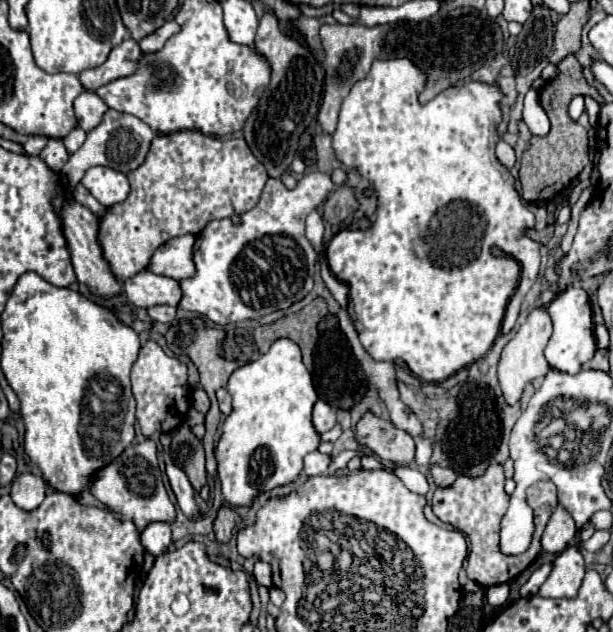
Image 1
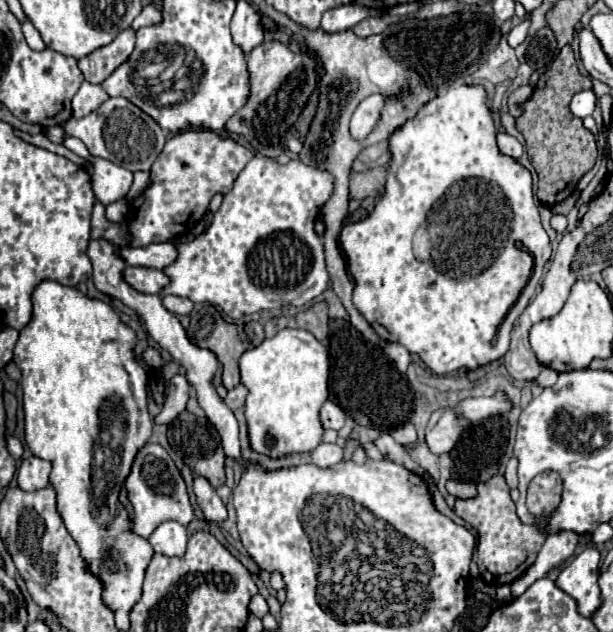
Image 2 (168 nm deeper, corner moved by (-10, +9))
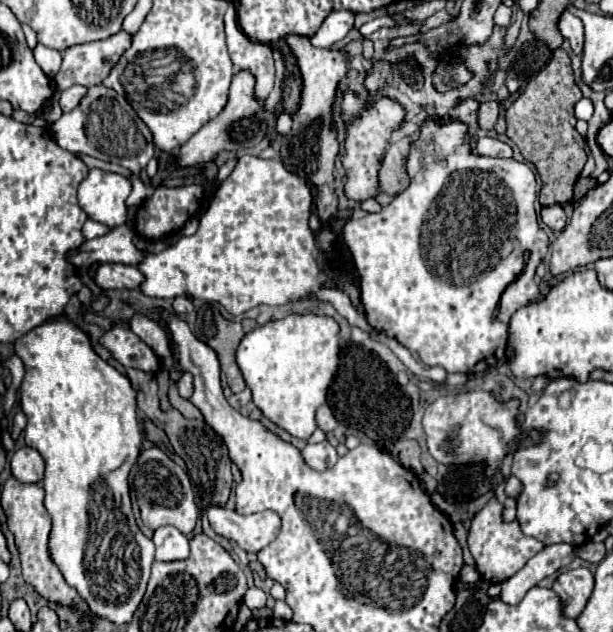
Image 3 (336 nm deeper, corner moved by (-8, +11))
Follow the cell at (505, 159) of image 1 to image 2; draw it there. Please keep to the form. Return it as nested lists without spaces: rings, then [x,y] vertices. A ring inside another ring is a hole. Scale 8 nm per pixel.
[[[498,133],[498,147],[502,153],[506,153],[514,159],[520,159],[524,153],[524,147],[520,145],[520,141],[508,133]]]

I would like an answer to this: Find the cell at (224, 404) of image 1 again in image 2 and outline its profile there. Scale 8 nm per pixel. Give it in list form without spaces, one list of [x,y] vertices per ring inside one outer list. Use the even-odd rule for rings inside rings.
[[[236,385],[234,389],[230,389],[228,391],[228,395],[226,395],[226,405],[234,411],[234,409],[238,409],[238,407],[244,407],[244,399],[246,399],[246,387],[244,385]]]

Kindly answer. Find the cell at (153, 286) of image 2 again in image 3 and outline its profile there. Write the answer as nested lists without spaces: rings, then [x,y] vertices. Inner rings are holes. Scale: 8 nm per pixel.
[[[102,263],[94,273],[94,281],[100,289],[136,289],[142,283],[142,273],[134,265]]]

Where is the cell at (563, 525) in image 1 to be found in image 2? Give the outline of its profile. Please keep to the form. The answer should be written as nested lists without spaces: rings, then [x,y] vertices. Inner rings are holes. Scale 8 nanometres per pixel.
[[[556,531],[556,533],[550,533],[534,561],[534,565],[520,577],[512,583],[512,595],[518,597],[522,595],[534,581],[542,579],[552,567],[560,565],[562,561],[566,561],[574,549],[578,545],[578,533],[574,531]]]

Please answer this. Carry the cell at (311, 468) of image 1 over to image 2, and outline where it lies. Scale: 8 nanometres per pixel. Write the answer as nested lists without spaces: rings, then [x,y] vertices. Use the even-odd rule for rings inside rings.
[[[320,443],[312,451],[312,463],[318,467],[332,467],[342,461],[342,447],[336,443]]]

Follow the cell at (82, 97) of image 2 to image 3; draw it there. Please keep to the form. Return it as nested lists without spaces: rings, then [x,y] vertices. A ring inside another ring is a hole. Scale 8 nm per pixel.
[[[72,85],[72,87],[68,87],[68,89],[60,95],[60,107],[62,107],[62,111],[66,113],[66,111],[74,109],[74,107],[78,105],[78,101],[82,99],[82,93],[86,93],[86,87],[82,87],[82,85]]]

